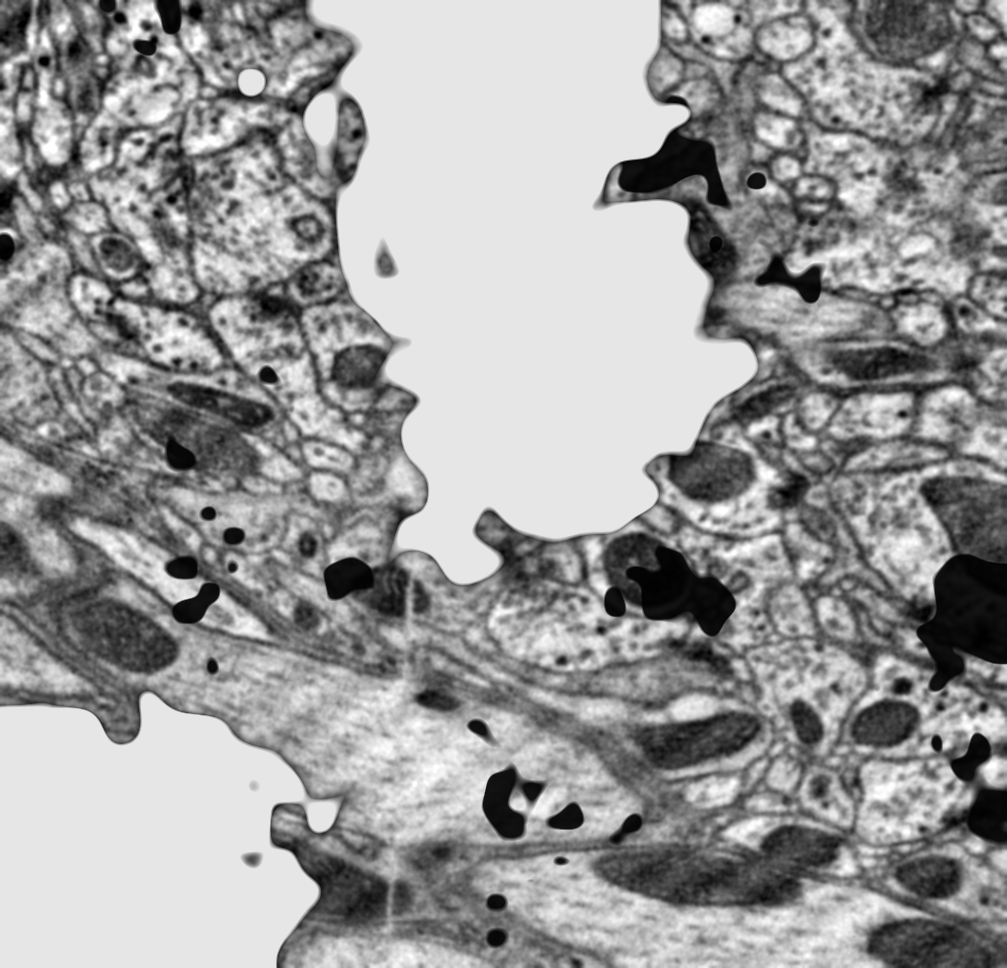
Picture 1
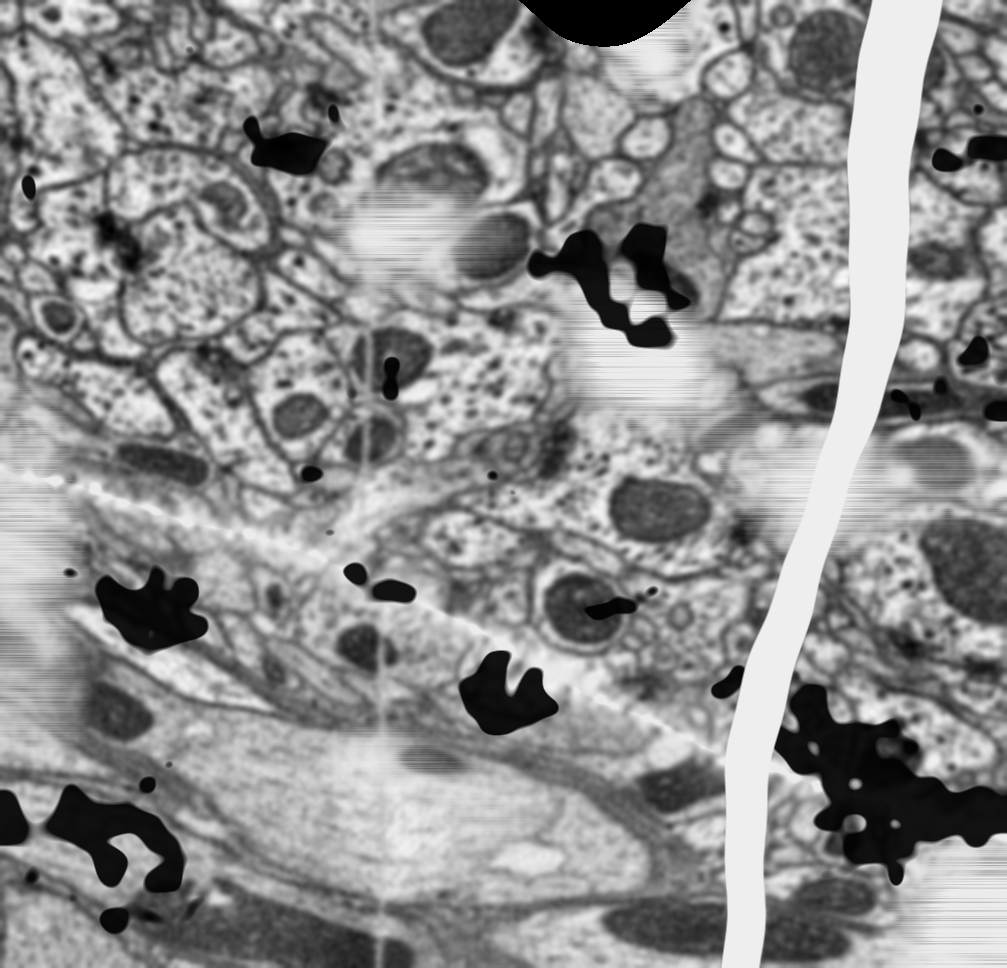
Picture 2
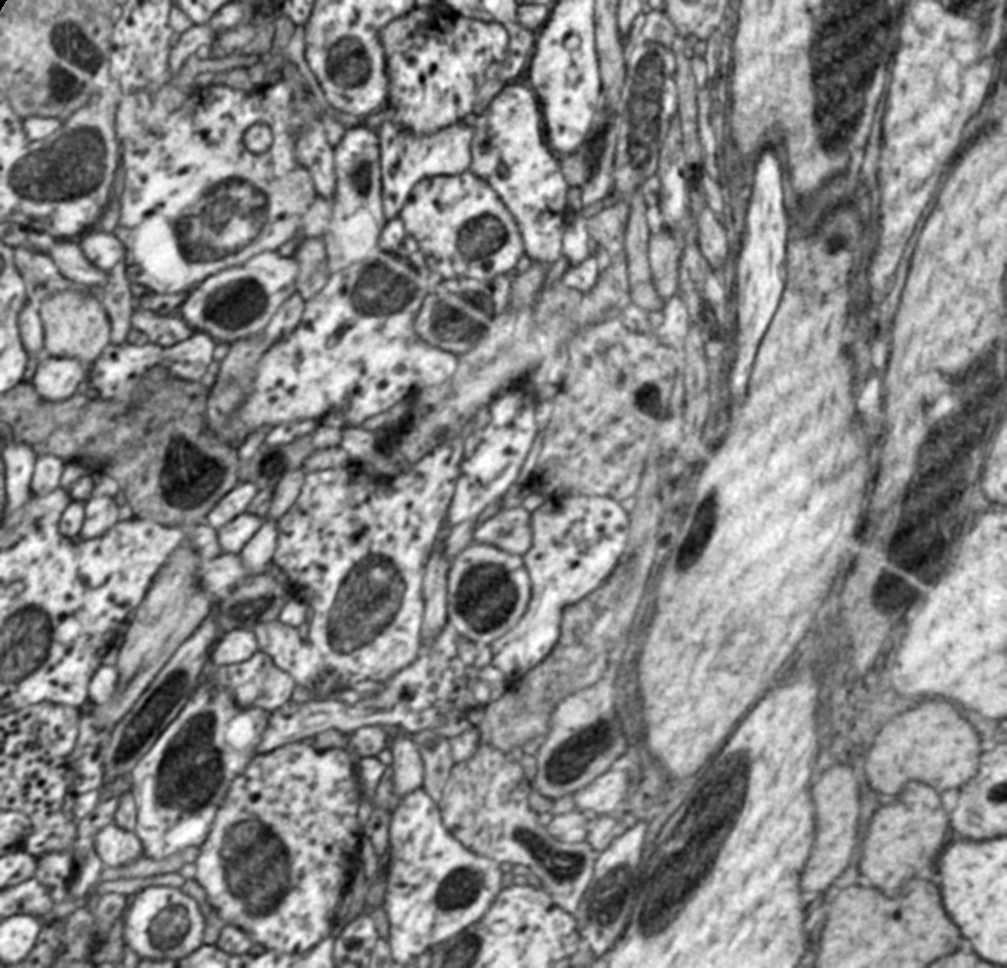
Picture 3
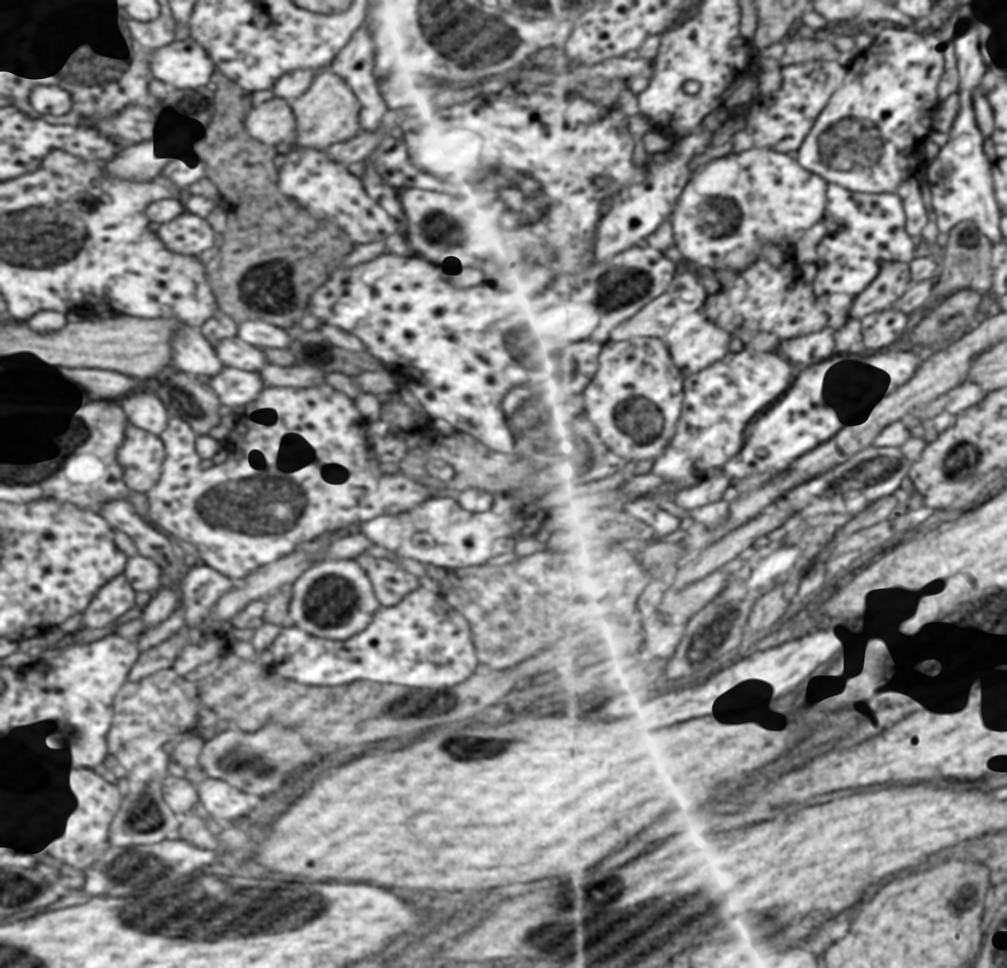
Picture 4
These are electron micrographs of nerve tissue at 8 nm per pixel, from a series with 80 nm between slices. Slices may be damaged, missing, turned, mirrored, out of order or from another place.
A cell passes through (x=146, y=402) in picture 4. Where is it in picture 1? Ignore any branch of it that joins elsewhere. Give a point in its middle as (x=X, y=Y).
(x=817, y=410)

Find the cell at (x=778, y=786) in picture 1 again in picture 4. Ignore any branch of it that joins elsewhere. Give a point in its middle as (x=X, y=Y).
(x=178, y=795)

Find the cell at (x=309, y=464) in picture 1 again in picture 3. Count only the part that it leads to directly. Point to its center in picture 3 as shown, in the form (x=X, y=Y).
(x=575, y=244)

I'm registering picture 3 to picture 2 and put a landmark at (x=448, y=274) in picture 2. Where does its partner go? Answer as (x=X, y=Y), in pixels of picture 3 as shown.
(x=285, y=283)

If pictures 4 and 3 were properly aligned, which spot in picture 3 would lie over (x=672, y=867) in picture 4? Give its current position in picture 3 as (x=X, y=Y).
(x=894, y=458)

